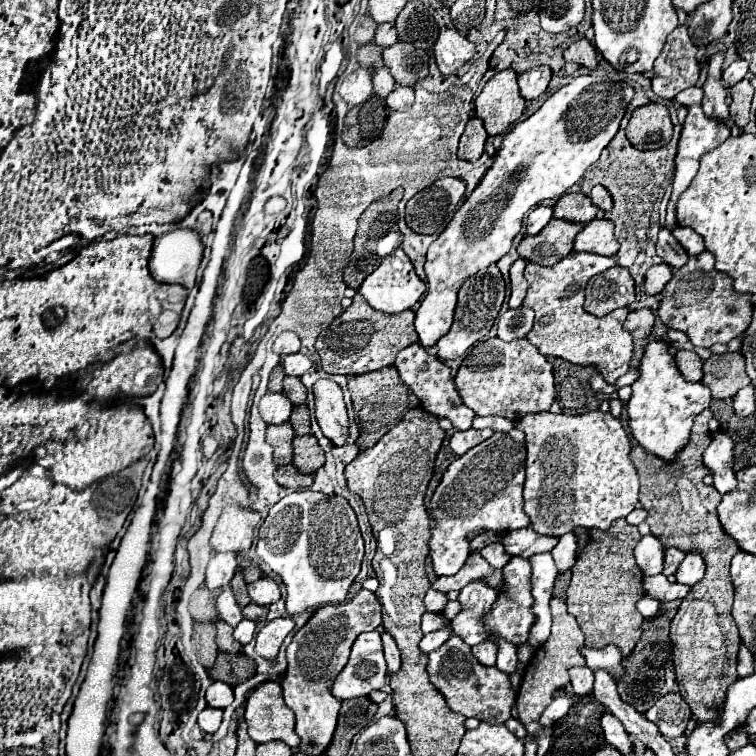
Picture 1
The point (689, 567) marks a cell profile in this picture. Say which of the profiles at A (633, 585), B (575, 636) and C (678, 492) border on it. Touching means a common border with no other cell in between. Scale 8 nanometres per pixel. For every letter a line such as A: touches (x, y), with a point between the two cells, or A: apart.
A: apart
B: apart
C: touches (704, 565)

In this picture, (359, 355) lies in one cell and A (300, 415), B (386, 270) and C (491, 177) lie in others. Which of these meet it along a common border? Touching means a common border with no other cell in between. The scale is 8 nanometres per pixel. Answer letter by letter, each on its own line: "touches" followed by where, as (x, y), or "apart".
A: apart
B: touches (378, 309)
C: touches (415, 328)

